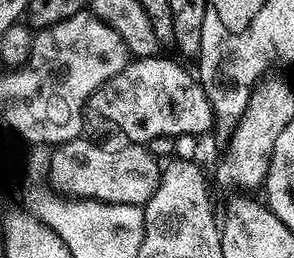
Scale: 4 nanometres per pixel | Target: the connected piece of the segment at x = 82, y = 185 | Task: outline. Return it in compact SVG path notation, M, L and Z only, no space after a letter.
M84 139L67 140L51 153L51 183L72 198L100 200L102 203L147 204L162 179L162 164L147 152L149 149L128 142L123 145L125 148L111 152L92 140Z

